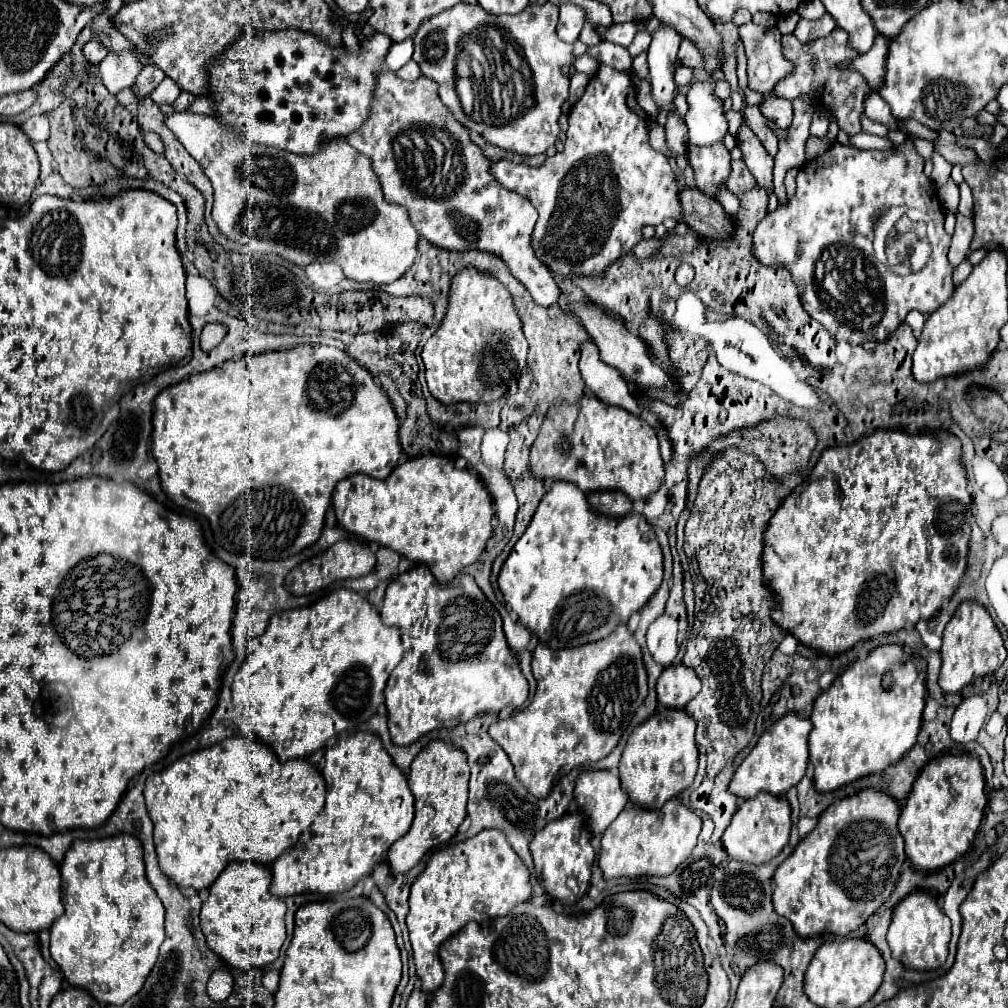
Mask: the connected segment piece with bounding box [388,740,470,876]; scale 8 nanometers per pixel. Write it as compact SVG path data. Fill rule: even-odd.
M434 740L422 750L422 754L418 754L418 758L414 758L410 766L408 786L416 798L416 816L408 834L396 840L388 850L388 866L394 876L414 868L430 848L448 842L456 834L458 826L466 818L468 780L470 768L466 754L450 742Z

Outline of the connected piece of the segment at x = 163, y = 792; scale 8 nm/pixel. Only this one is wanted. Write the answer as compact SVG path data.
M226 738L210 748L196 750L176 760L170 768L150 776L144 788L146 808L154 822L154 844L160 870L178 886L202 890L208 888L226 864L250 860L272 864L298 838L324 808L326 782L308 760L280 762L278 756L258 742L246 738Z

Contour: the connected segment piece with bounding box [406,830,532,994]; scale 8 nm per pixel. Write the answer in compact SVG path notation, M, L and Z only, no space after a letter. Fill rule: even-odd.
M482 830L474 838L438 850L412 884L410 912L406 916L422 990L432 994L442 984L444 970L438 950L450 936L462 930L470 920L480 924L506 916L516 904L526 902L530 894L530 872L500 830Z

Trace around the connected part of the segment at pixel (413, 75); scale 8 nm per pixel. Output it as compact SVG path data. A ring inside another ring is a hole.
M410 60L408 64L404 64L404 66L396 72L396 76L402 78L402 80L416 80L420 74L422 74L422 72L420 72L420 68L418 68L418 64L416 64L414 60Z

